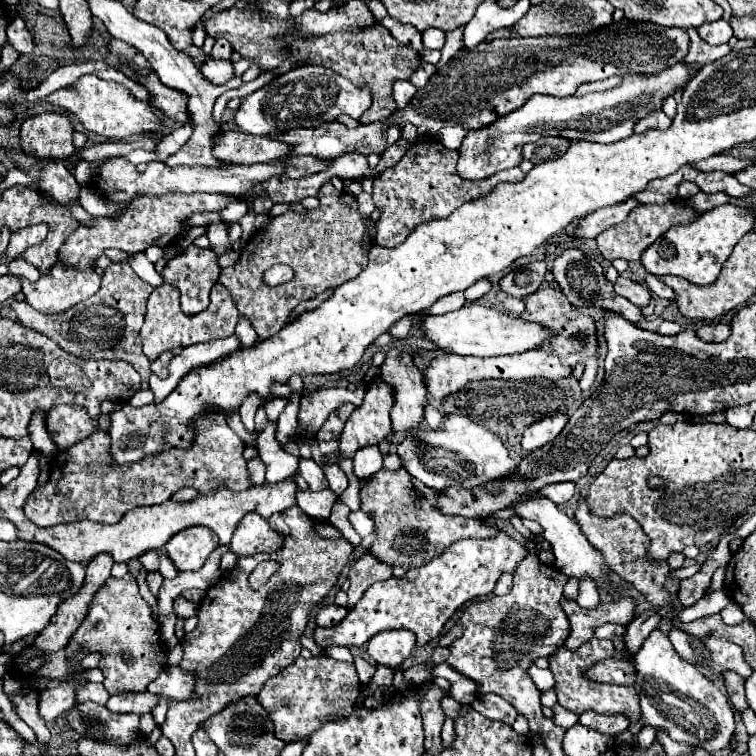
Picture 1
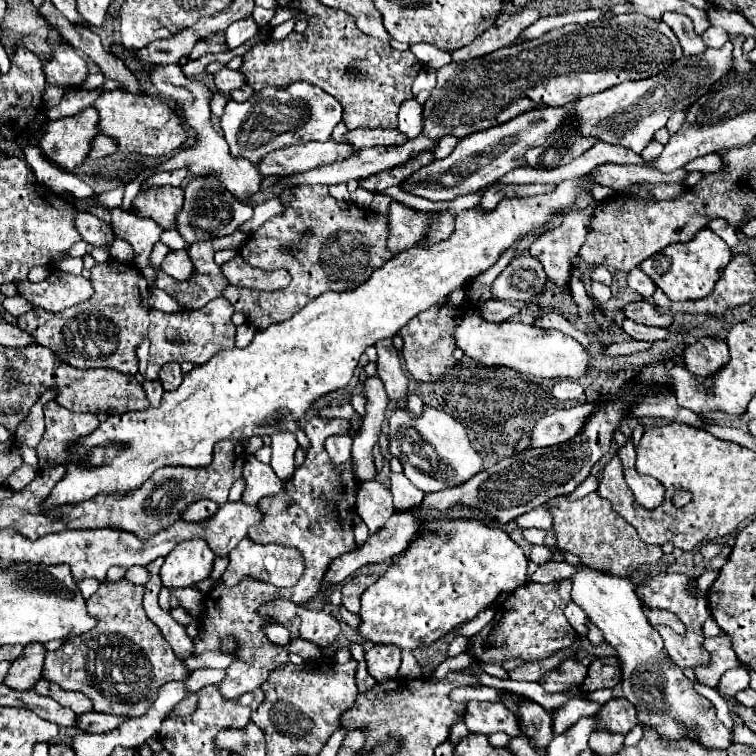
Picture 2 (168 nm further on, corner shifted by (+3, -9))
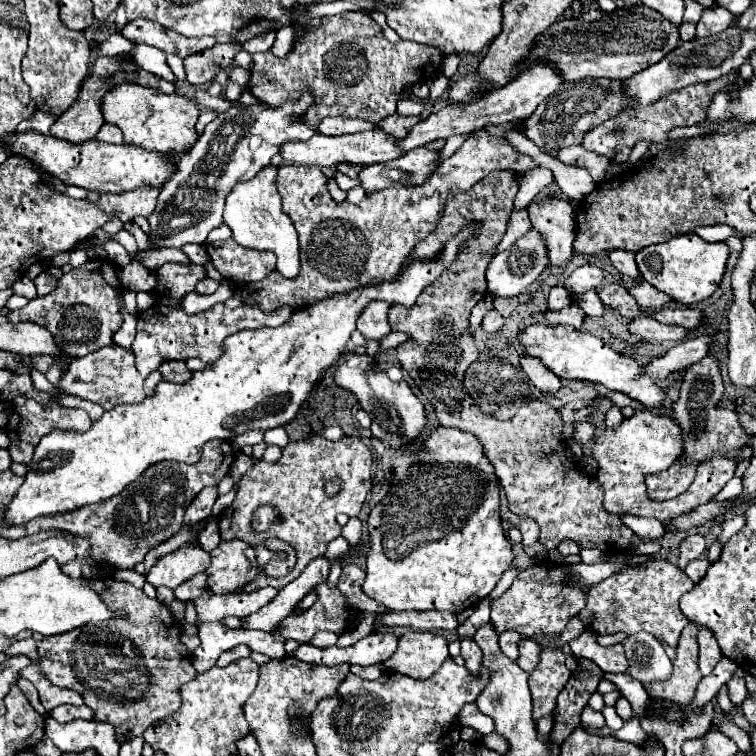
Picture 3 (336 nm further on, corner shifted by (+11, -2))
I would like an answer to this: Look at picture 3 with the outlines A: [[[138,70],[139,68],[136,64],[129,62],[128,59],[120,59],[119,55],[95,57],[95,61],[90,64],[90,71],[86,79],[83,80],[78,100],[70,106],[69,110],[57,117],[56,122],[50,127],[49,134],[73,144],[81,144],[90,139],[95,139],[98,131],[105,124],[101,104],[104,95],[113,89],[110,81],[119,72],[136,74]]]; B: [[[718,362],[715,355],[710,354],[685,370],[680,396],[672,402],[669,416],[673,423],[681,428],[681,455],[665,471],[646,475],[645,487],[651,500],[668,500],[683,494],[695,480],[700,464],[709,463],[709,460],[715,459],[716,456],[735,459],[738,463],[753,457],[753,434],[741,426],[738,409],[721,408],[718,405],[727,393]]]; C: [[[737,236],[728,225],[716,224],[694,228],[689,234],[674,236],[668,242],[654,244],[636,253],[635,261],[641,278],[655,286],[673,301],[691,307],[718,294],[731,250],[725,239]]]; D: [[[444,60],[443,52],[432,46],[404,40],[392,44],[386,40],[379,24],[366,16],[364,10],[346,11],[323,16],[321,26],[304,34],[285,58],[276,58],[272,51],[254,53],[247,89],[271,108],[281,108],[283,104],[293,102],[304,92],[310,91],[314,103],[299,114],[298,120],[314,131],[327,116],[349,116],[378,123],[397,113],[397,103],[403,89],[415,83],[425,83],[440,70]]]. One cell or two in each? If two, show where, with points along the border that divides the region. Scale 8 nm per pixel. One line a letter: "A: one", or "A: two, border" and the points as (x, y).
A: one
B: one
C: two, border (691, 234), (707, 241), (724, 241)
D: one

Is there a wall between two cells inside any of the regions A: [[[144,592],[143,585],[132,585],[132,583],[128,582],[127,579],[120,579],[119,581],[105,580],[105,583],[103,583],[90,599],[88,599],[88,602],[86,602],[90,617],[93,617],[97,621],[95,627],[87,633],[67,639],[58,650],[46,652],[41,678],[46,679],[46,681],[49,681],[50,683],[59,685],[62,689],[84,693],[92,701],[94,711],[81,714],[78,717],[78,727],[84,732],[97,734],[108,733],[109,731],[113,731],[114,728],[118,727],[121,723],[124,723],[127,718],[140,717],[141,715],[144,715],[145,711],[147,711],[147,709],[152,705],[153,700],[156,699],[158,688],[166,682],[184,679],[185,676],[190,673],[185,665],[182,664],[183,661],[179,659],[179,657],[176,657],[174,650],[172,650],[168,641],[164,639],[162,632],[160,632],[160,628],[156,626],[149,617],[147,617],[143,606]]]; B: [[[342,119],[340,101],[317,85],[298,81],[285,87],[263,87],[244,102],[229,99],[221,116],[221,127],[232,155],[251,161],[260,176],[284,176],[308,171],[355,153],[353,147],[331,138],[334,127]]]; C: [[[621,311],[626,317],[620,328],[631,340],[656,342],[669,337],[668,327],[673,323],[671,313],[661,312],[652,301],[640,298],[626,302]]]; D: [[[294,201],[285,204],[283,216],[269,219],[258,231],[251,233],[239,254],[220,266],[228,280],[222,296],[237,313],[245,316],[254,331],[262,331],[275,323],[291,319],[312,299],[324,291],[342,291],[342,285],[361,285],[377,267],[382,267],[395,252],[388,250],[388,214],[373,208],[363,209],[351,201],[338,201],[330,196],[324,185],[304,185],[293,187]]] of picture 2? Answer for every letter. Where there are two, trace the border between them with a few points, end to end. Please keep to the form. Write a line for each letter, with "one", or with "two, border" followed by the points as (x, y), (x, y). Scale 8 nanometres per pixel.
A: two, border (94, 711), (125, 715), (127, 717)
B: two, border (331, 138), (323, 141), (312, 140), (271, 150), (254, 164)
C: two, border (626, 317), (628, 316), (633, 321), (641, 324), (667, 328)
D: two, border (239, 253), (251, 266), (283, 268), (290, 275), (290, 282), (273, 291), (229, 284)

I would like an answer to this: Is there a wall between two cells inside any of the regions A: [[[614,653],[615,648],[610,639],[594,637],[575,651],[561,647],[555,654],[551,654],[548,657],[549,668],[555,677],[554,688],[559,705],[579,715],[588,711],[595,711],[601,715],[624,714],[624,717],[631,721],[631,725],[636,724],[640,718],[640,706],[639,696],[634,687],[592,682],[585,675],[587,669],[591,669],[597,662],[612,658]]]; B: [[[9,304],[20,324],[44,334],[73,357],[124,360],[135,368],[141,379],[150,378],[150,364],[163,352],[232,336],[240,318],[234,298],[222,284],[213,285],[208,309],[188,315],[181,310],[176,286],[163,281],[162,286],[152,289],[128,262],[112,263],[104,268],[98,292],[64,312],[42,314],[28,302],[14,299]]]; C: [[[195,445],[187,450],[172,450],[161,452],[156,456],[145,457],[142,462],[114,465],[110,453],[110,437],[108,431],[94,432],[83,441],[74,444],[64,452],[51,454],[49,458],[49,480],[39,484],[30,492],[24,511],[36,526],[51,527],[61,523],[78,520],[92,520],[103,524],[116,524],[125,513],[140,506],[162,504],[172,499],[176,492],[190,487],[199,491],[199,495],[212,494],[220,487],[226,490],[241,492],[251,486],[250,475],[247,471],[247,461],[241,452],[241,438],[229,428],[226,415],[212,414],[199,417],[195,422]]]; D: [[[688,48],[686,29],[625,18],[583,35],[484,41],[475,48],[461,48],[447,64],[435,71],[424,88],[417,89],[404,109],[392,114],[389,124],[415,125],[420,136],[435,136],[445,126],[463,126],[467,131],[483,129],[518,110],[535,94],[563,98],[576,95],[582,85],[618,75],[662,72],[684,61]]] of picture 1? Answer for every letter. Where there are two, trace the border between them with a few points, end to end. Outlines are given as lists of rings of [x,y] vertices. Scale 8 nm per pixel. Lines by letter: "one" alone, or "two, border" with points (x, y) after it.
A: one
B: two, border (152, 289), (146, 301), (144, 321), (139, 330), (142, 352), (151, 362)
C: one
D: one

